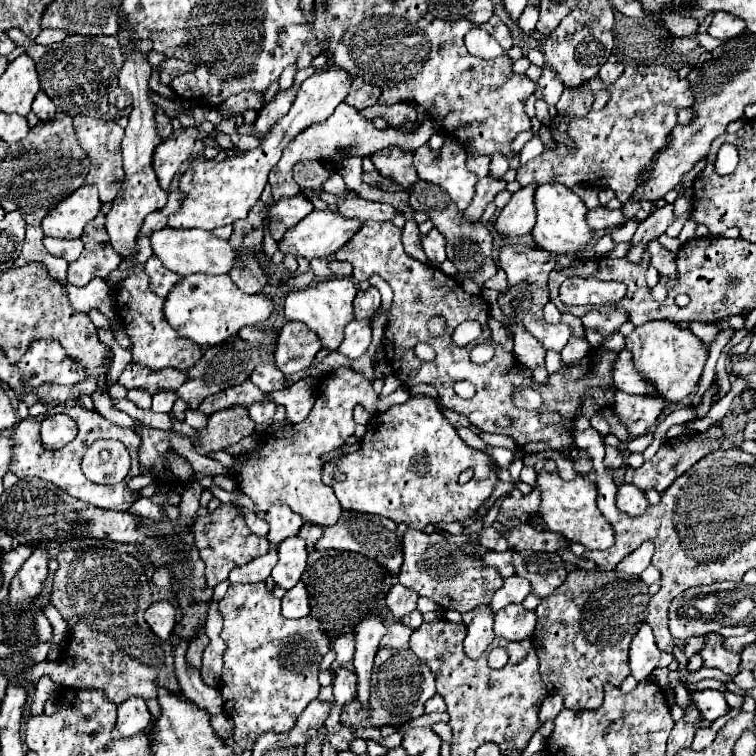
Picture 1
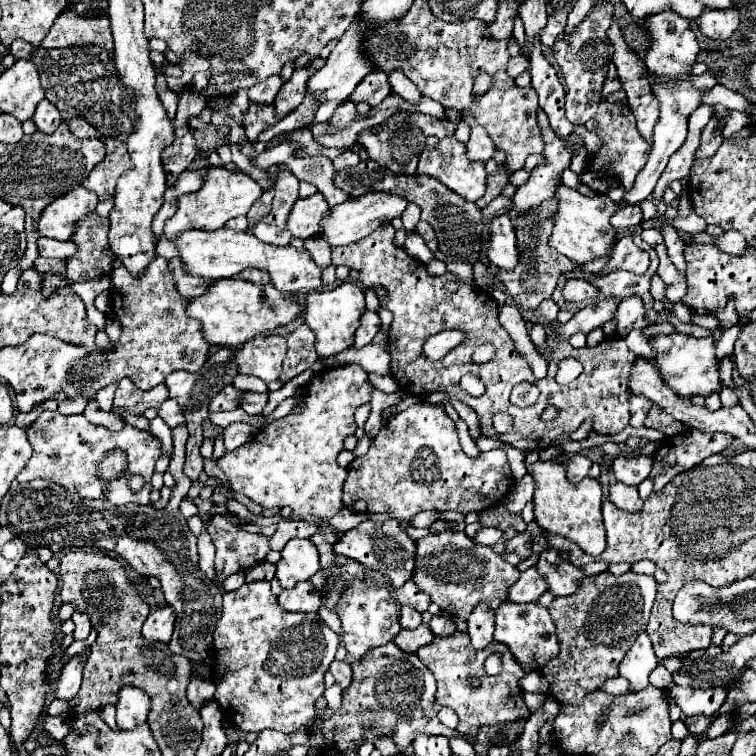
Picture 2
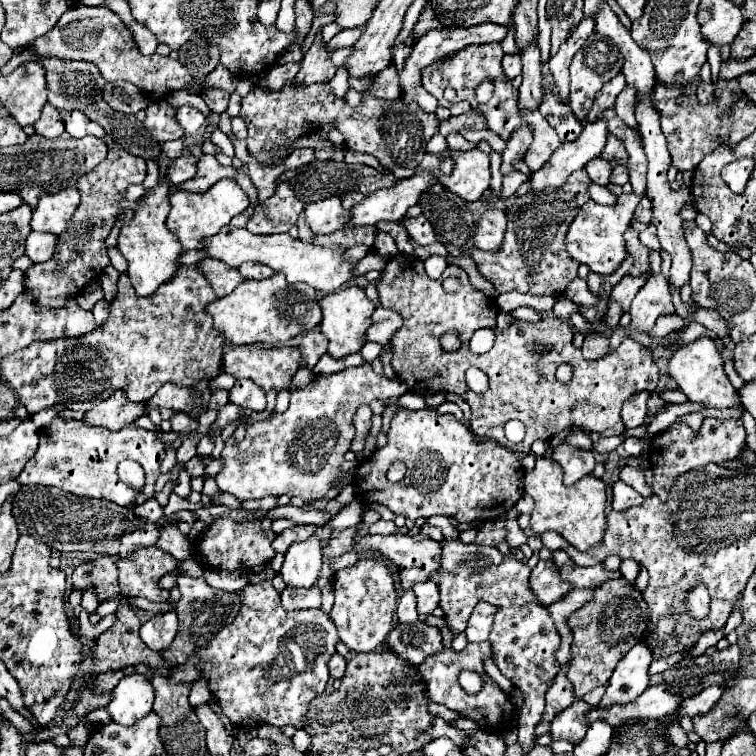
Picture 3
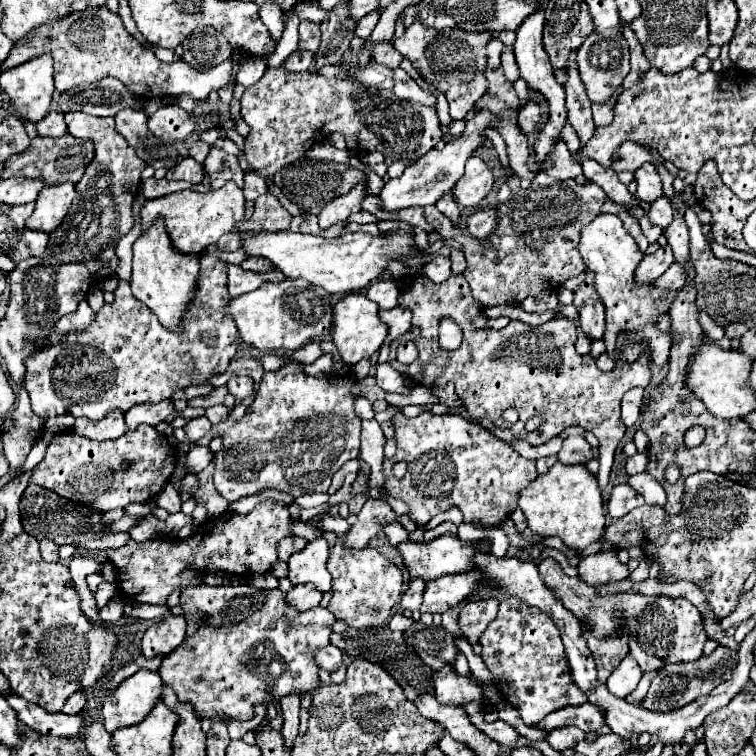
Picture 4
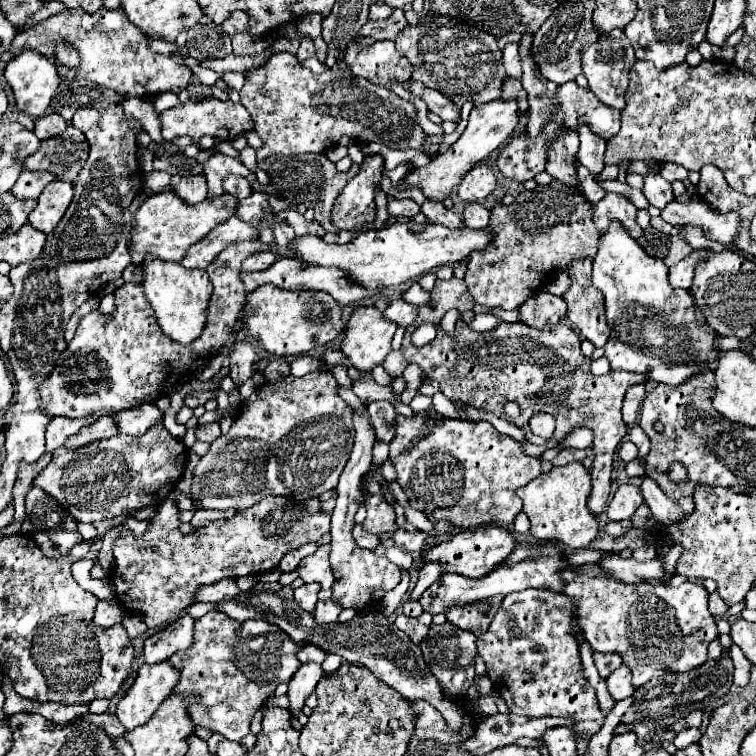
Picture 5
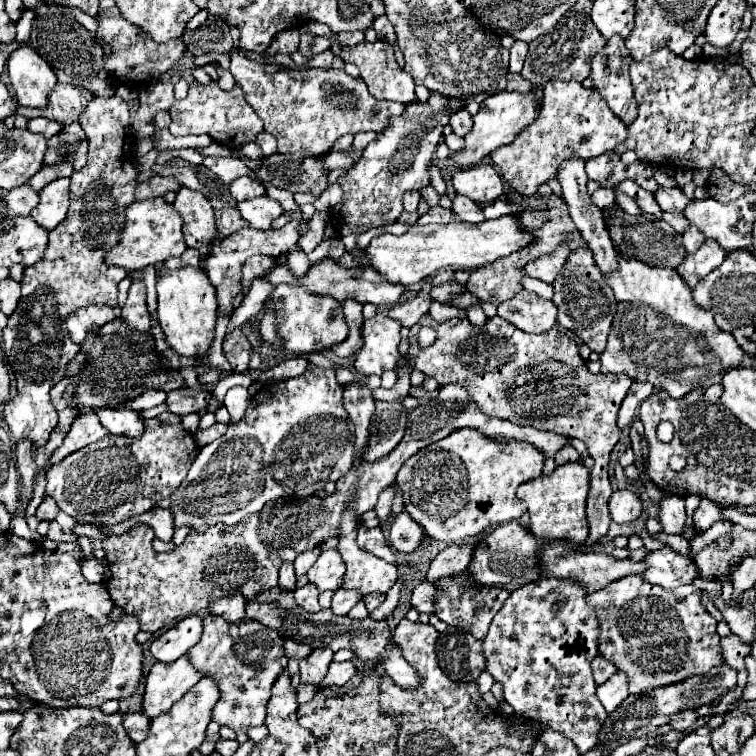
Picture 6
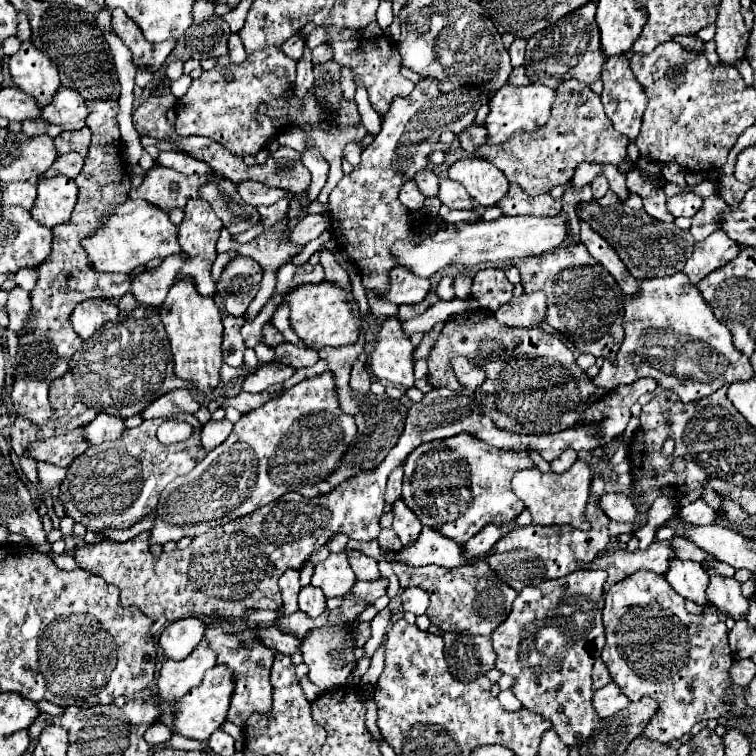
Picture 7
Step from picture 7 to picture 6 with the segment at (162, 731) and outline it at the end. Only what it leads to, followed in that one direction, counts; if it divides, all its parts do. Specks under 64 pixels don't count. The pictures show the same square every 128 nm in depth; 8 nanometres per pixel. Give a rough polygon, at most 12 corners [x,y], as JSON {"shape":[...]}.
{"shape":[[124,712],[128,738],[140,742],[148,728],[144,714]]}

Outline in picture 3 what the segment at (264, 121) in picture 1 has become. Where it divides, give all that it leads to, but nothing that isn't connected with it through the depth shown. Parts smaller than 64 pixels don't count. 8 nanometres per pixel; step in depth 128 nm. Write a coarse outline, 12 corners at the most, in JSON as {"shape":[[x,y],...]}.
{"shape":[[320,32],[300,62],[296,86],[324,84],[336,68]]}

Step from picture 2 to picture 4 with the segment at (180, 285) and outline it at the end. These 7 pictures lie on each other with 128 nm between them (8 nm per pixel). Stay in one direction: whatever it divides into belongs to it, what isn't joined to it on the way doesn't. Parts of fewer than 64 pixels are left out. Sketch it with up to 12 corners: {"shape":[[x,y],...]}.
{"shape":[[228,264],[228,292],[240,296],[266,280],[282,280],[282,272],[248,272]]}

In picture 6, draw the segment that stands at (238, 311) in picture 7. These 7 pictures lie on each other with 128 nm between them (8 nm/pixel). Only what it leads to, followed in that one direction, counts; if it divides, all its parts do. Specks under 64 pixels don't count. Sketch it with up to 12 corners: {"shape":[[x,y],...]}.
{"shape":[[250,256],[242,270],[242,286],[248,288],[276,260],[272,256]]}

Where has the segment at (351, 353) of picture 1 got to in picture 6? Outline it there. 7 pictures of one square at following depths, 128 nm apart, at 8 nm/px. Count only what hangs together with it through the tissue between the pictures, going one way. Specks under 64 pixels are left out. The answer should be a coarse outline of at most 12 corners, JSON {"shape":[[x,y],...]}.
{"shape":[[430,279],[418,296],[398,302],[388,316],[414,326],[430,306]]}

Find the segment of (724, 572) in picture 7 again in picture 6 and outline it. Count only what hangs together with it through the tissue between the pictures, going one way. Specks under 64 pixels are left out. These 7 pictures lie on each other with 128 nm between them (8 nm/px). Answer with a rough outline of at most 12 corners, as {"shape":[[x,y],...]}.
{"shape":[[665,532],[651,536],[668,543],[676,553],[692,558],[688,552],[690,542],[682,536]]}

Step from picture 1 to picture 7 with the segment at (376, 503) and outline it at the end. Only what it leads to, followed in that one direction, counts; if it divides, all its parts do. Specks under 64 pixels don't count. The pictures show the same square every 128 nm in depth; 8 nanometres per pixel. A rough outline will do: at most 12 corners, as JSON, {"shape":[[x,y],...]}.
{"shape":[[470,434],[404,462],[404,504],[464,544],[524,510],[528,452]]}

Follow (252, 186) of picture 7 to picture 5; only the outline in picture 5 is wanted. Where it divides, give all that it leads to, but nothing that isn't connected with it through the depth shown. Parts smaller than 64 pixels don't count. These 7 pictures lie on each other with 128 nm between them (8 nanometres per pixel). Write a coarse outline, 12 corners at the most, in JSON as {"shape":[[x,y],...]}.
{"shape":[[226,176],[224,192],[240,198],[252,194],[250,182],[244,176]]}

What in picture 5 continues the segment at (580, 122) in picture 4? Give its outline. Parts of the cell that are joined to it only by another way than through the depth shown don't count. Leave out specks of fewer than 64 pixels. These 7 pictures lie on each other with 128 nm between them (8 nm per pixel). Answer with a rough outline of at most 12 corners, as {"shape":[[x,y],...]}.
{"shape":[[590,126],[578,128],[578,160],[593,176],[605,168],[606,141]]}

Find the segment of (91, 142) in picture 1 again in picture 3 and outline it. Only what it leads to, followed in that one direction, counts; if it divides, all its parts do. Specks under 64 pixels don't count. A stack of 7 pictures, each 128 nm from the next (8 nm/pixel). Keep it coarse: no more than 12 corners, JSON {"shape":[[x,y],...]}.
{"shape":[[110,146],[78,180],[82,204],[52,260],[24,276],[44,308],[64,306],[110,264],[118,196],[146,160]]}

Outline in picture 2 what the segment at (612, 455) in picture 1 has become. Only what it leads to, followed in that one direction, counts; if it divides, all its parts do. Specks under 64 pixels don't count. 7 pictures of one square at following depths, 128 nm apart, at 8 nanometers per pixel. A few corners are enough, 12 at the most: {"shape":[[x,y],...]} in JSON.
{"shape":[[650,456],[614,458],[618,482],[638,486],[648,478]]}

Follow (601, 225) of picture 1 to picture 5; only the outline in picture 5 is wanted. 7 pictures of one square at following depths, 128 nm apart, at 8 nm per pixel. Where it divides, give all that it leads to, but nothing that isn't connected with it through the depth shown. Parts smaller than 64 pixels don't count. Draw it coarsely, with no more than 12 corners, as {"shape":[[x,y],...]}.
{"shape":[[698,196],[662,208],[672,226],[700,226],[710,240],[734,242],[740,222],[722,216]]}

